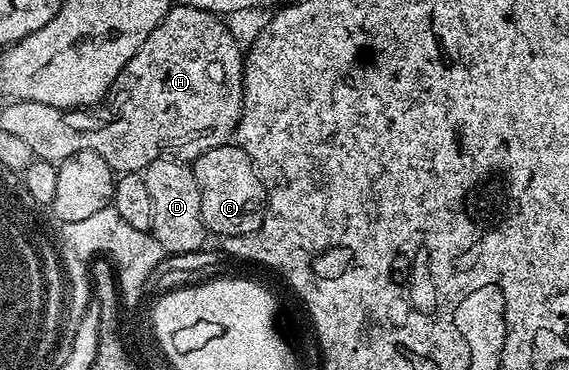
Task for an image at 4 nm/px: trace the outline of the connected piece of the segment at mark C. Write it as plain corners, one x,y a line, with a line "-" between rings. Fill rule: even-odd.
233,142
221,143
219,147
207,146
205,150
192,163
196,185
200,189
202,224
211,236
253,235
262,228
266,191
248,153

